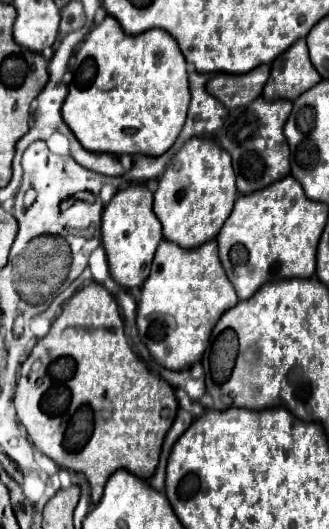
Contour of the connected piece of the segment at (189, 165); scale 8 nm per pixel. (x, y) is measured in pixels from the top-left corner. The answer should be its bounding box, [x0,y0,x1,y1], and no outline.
[154,137,236,249]

